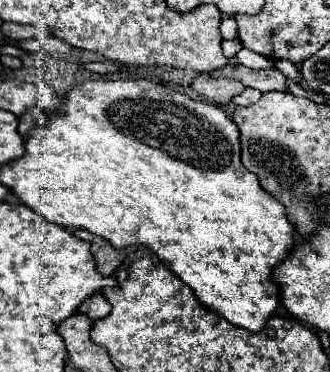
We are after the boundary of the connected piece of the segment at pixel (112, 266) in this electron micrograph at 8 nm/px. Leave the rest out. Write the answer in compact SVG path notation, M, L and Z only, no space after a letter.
M73 229L71 233L75 237L91 243L91 253L97 261L97 271L101 275L105 275L105 277L113 275L117 271L117 267L123 263L123 253L117 251L113 245L109 245L103 237L97 237L97 235L93 235L89 231L83 231L83 229Z

